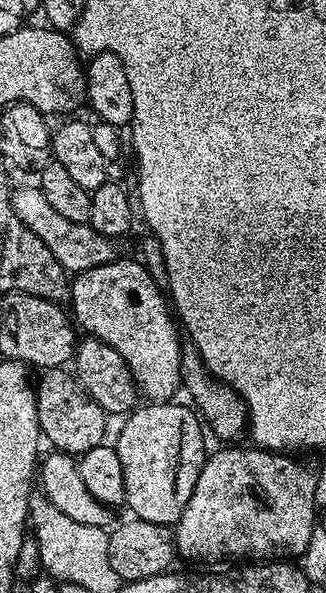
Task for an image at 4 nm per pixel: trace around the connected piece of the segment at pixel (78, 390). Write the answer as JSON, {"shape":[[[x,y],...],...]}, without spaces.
{"shape":[[[65,367],[47,368],[39,376],[42,377],[36,380],[38,425],[42,428],[42,436],[50,439],[57,451],[77,458],[107,439],[108,413],[83,390]]]}

